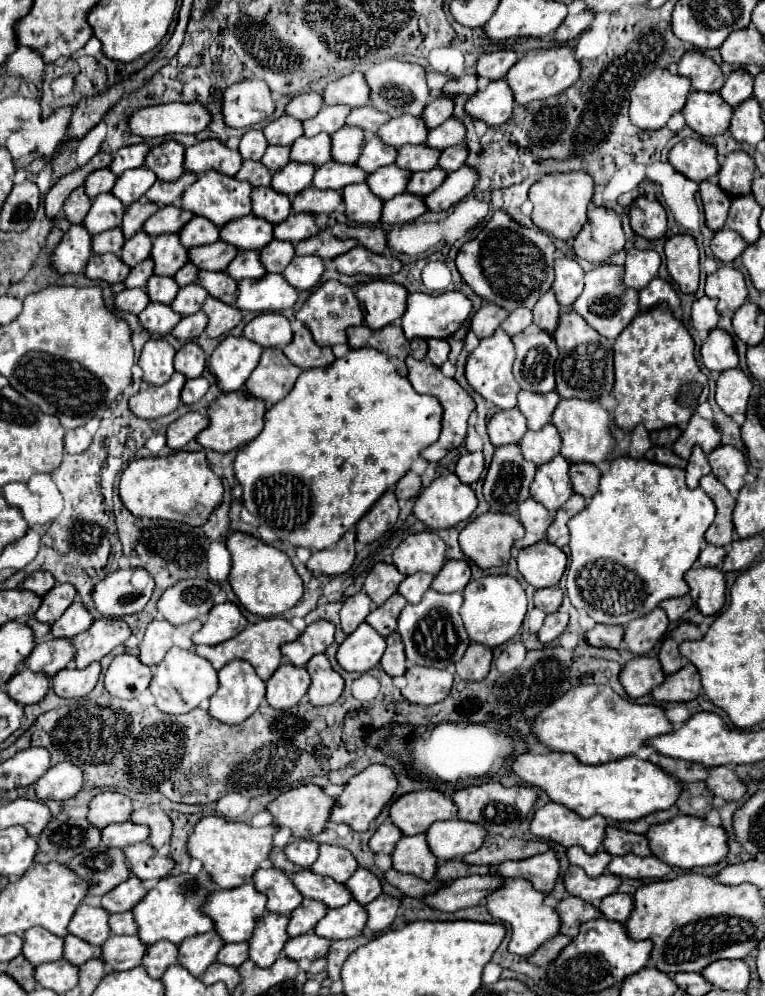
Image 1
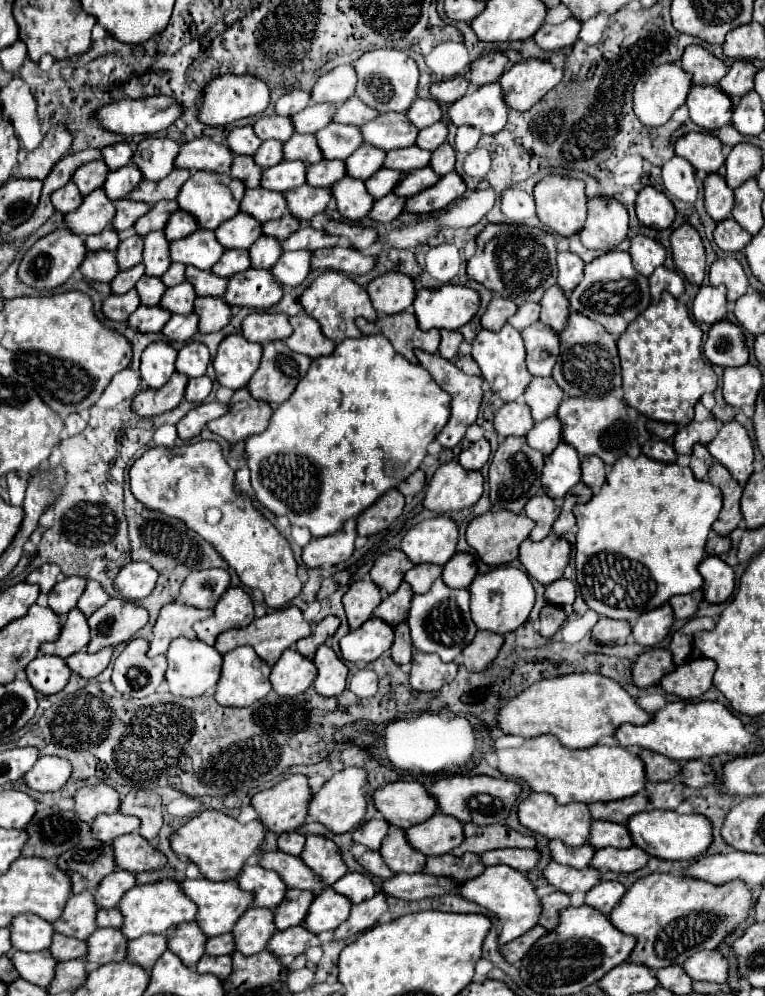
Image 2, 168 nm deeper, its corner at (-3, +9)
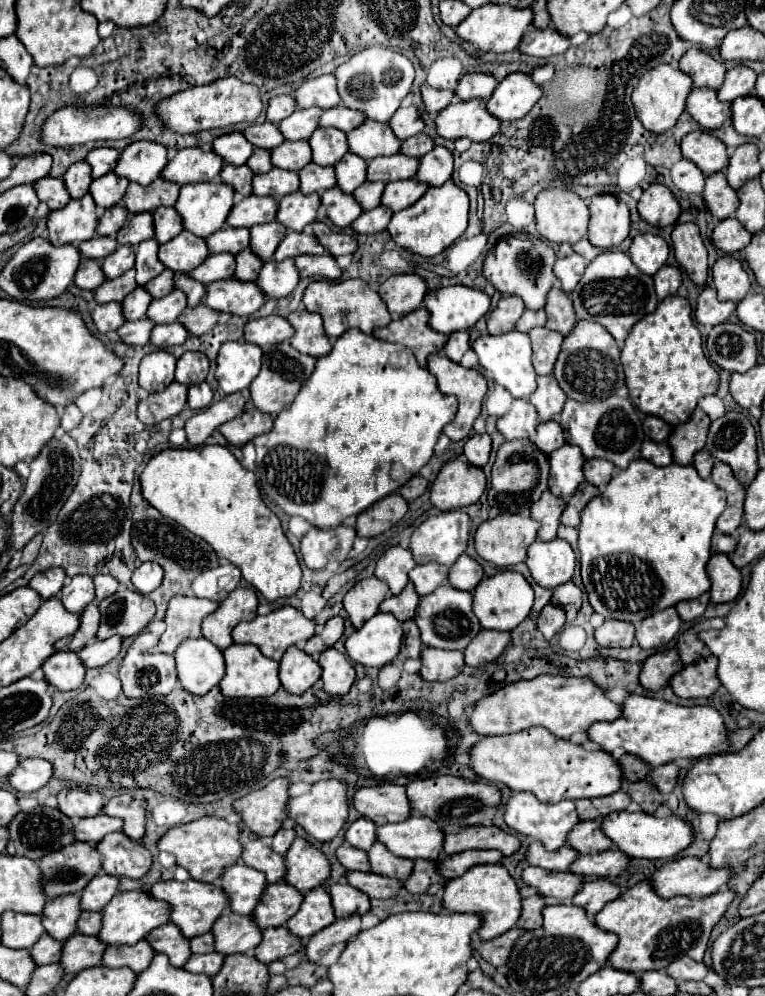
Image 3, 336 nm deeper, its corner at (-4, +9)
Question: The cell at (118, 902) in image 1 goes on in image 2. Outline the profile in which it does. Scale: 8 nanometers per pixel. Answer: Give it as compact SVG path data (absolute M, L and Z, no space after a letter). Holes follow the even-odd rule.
M124 869L114 871L114 875L108 875L106 879L102 879L102 883L98 885L98 891L94 895L96 905L102 909L112 909L120 903L120 899L124 897L124 893L128 889L132 889L136 885L136 875Z

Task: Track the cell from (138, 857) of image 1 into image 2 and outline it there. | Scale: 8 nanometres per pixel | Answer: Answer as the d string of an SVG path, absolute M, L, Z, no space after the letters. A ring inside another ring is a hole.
M140 833L122 835L112 841L116 863L120 869L142 873L150 869L162 869L166 865L166 855L152 847L146 839L142 839Z

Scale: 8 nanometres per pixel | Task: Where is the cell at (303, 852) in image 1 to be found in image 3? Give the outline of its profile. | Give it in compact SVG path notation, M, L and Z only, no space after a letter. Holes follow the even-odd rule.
M279 829L275 835L273 835L273 841L271 841L271 849L279 855L285 855L287 853L287 847L291 845L291 839L295 839L295 831L293 829Z

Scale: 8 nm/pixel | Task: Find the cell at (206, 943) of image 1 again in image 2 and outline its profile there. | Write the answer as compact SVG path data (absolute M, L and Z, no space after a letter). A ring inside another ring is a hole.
M192 921L170 927L170 931L166 931L166 937L168 937L168 949L176 953L186 967L196 967L196 963L204 955L204 947L208 941L198 923Z

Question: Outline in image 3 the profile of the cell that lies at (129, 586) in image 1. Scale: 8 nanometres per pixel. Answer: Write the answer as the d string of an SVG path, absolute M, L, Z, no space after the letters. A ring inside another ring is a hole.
M141 563L133 573L133 585L139 593L147 595L155 591L163 581L163 567L159 563Z

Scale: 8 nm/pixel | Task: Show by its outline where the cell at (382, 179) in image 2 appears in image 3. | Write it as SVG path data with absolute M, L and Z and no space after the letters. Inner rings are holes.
M363 183L361 187L357 187L355 191L353 191L353 197L355 197L355 201L361 205L361 209L363 211L371 211L371 209L375 209L375 207L379 207L381 203L379 203L379 199L381 199L381 193L383 193L383 183Z

